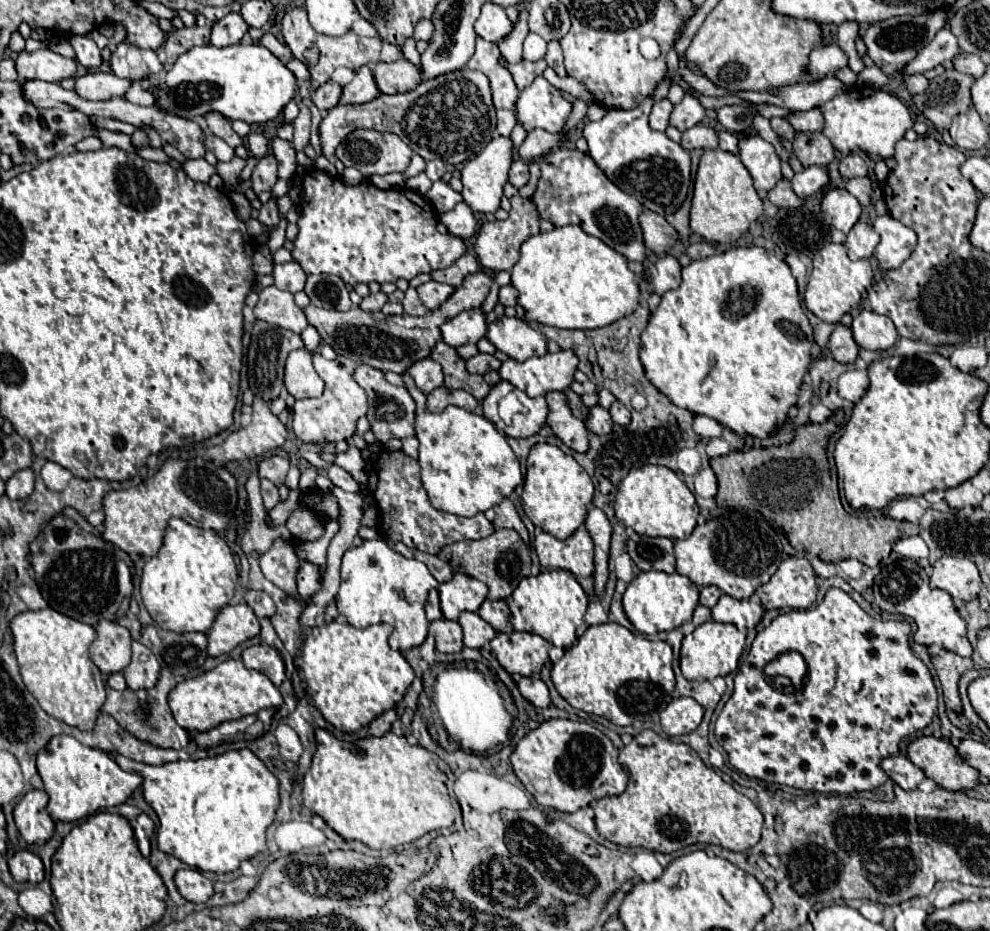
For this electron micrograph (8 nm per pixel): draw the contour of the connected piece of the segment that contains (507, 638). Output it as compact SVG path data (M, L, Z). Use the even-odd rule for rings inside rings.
M498 633L492 641L492 653L510 673L530 677L548 661L548 641L536 633Z

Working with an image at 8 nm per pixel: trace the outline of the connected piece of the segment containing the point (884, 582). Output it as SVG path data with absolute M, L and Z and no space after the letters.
M910 559L894 561L880 569L880 573L874 577L874 599L876 605L886 613L900 613L906 617L912 617L918 625L918 631L914 635L916 643L922 645L940 645L948 651L958 653L960 657L972 657L974 649L966 637L966 621L956 611L952 597L942 589L930 589L930 579L926 571Z

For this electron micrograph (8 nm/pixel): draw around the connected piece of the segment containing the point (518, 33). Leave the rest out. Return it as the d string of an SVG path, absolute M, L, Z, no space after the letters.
M528 7L518 11L518 25L508 33L506 41L500 41L500 53L504 59L508 59L510 63L520 63L522 61L522 41L528 35Z

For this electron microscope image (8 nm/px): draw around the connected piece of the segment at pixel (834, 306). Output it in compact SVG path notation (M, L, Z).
M828 243L814 255L814 269L804 295L806 307L826 323L840 323L844 313L852 313L854 309L858 309L866 285L872 287L872 281L872 267L866 259L850 261L846 255L846 245Z

